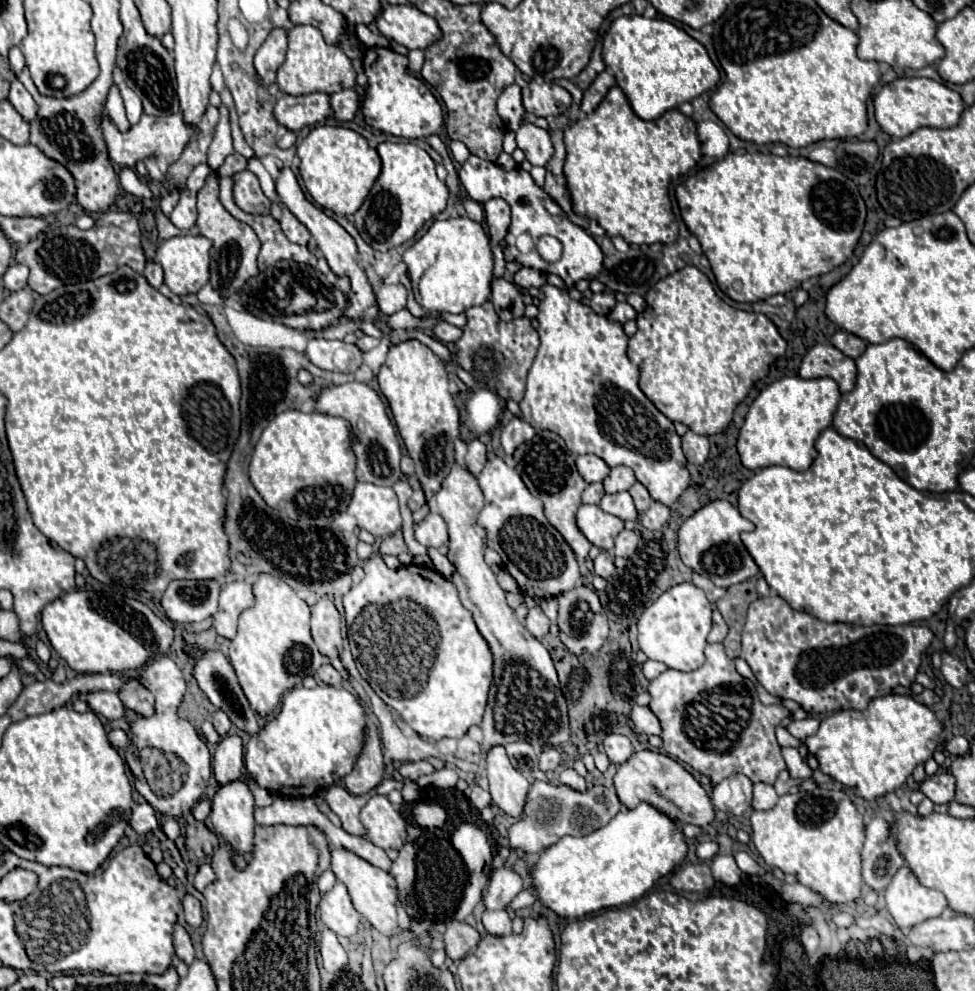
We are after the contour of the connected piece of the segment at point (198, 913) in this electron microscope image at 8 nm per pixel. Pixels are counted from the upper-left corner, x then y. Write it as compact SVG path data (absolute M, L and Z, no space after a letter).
M186 894L182 898L182 904L184 904L184 914L186 914L186 922L192 926L192 928L198 928L202 924L202 906L198 902L198 898L194 898L192 894Z

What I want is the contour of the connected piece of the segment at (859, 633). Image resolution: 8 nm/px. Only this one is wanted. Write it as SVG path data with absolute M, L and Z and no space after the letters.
M772 594L758 598L750 604L746 624L742 630L742 658L752 668L756 680L774 696L796 700L808 714L832 714L838 710L862 710L876 696L886 696L894 686L910 686L916 678L922 652L930 646L934 634L926 626L850 626L850 624L826 624L806 612L792 610L790 604Z

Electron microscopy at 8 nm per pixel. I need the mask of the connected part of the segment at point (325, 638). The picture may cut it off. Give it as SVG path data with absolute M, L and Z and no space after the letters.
M322 596L312 606L312 636L318 644L318 650L334 658L342 650L342 630L340 630L340 614L336 610L332 596Z

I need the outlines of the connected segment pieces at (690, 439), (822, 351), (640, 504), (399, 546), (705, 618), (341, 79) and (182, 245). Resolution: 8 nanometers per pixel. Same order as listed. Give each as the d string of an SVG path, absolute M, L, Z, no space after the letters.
M688 430L682 436L682 448L684 448L684 456L688 462L692 464L704 464L710 452L710 442L706 436L694 434L692 430Z
M816 344L808 350L800 366L802 378L834 378L840 392L846 394L856 384L856 364L850 356L842 354L832 344Z
M636 482L632 488L630 488L630 494L632 494L632 498L634 498L634 504L636 504L636 510L642 514L642 512L646 512L648 508L650 508L650 504L654 502L652 498L650 498L650 494L648 494L648 490L640 484L640 482Z
M398 530L394 536L388 536L388 538L382 540L380 552L382 554L394 554L394 556L398 556L402 552L408 552L408 548L404 544L404 538L402 538L402 530Z
M678 584L666 590L638 620L638 644L650 658L674 670L696 670L704 664L706 636L712 626L712 608L704 592L694 584Z
M298 24L288 32L288 54L284 64L278 68L278 86L290 96L324 92L334 94L356 84L356 70L352 60L338 46L328 46L322 38L322 32L314 26Z
M194 234L174 236L170 240L164 240L158 246L156 260L158 260L158 264L162 264L164 282L174 294L184 296L190 292L198 292L210 280L210 248L212 248L212 242L200 234L198 236L194 236Z

